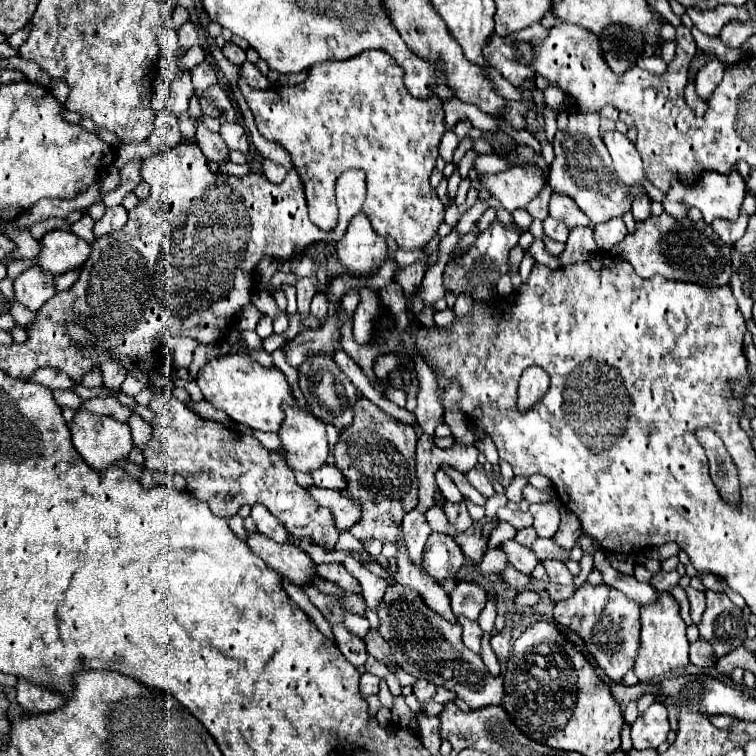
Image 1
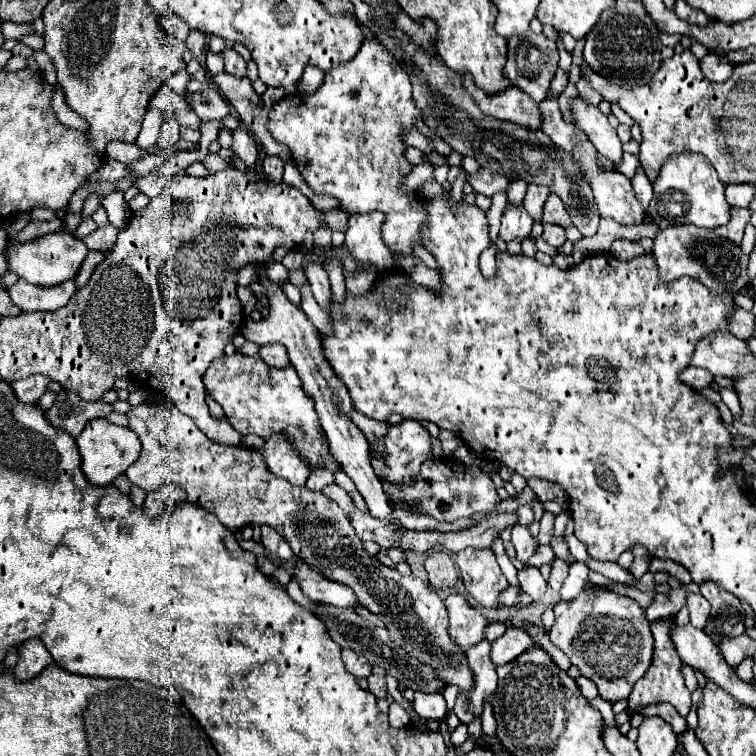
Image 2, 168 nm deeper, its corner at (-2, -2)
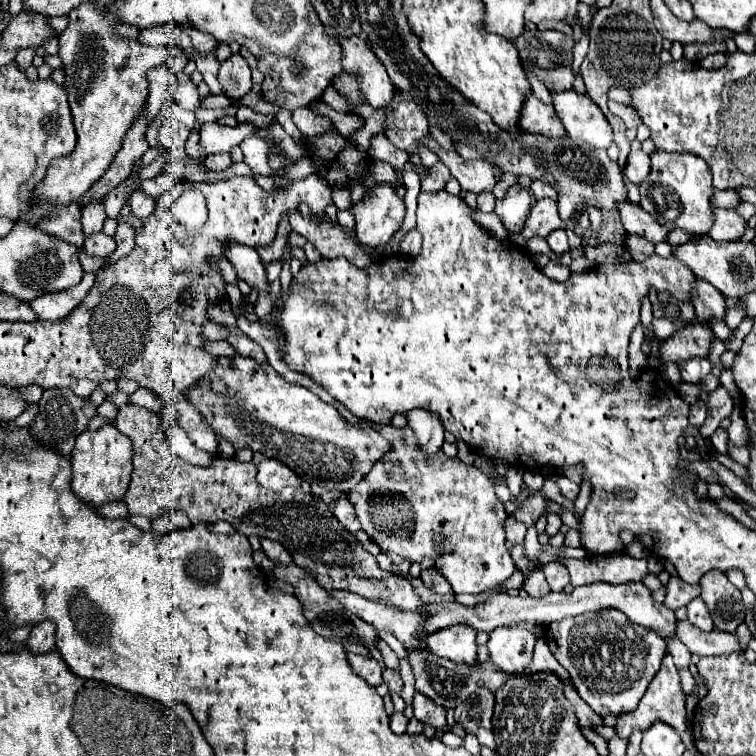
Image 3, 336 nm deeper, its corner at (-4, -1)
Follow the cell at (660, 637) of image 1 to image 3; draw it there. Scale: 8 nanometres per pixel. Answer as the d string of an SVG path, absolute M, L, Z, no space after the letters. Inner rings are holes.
M668 653L668 655L664 657L664 663L662 663L660 671L656 673L656 679L652 679L652 683L648 685L648 691L646 691L644 697L640 699L636 711L618 717L618 721L616 721L618 735L622 735L622 737L624 737L624 735L630 735L636 727L644 731L644 729L650 727L654 721L664 721L664 723L672 725L678 733L682 733L682 731L686 729L686 709L684 709L684 705L686 705L686 695L684 695L684 691L682 691L680 673L678 673L678 669L676 669L674 663L672 663L672 655Z

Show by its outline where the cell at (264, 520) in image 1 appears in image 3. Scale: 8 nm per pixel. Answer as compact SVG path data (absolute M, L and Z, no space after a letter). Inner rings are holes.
M260 539L262 541L262 549L264 549L264 553L274 561L274 563L292 563L292 557L288 555L288 551L280 545L280 543L276 543L276 541L270 541L270 539Z

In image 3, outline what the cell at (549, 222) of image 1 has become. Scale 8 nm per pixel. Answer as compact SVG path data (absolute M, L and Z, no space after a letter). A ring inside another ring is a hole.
M558 229L558 231L552 231L552 235L548 235L548 245L550 245L550 249L556 253L556 255L562 255L562 253L566 253L566 251L570 251L570 245L568 245L568 237L566 237L566 233L562 231L562 229Z

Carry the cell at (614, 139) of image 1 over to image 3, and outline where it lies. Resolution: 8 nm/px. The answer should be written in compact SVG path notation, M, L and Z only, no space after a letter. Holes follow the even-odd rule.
M570 89L552 95L552 99L556 115L572 141L584 141L594 149L608 149L612 145L612 127L586 93L580 95Z

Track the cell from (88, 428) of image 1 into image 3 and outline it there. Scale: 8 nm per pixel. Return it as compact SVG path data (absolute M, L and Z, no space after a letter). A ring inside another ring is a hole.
M108 423L96 431L82 431L82 435L76 437L70 459L74 473L72 489L84 503L100 507L106 501L116 501L124 497L132 475L132 439L120 435L116 425Z

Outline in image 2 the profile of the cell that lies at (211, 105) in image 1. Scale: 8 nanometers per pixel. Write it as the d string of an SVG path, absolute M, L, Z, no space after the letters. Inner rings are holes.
M208 86L190 94L188 100L192 110L202 120L222 120L230 114L230 104L226 104L226 100L214 90L214 86Z

